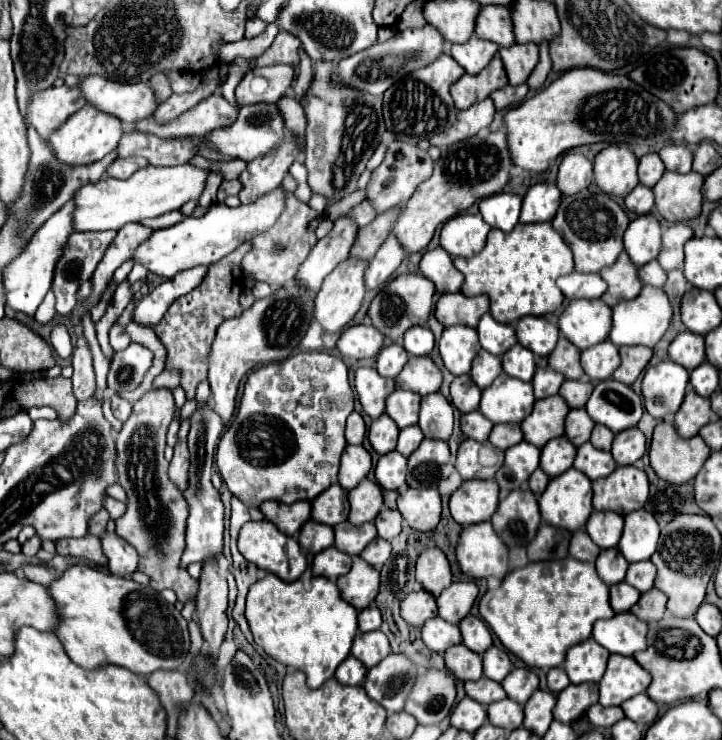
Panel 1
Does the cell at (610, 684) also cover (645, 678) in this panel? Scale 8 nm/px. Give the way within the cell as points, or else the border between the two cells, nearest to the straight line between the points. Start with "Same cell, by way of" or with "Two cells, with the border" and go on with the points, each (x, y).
Same cell, by way of (616, 679)

